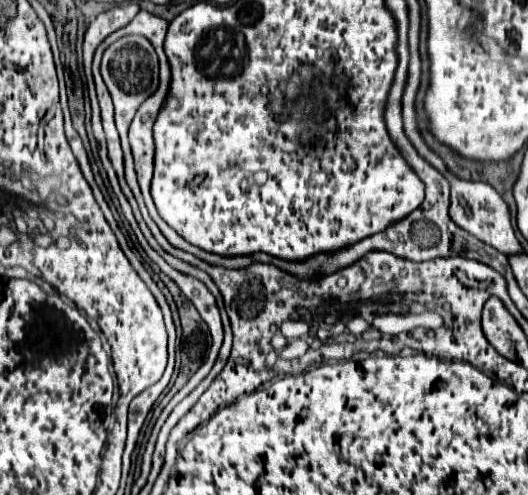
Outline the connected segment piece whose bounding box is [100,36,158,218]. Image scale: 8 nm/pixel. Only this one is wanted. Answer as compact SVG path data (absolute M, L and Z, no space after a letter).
M124 36L120 40L116 40L114 44L110 44L104 50L102 56L102 64L100 64L100 74L104 78L104 84L108 86L108 92L112 96L114 102L114 120L116 120L116 128L120 134L120 142L122 142L122 152L124 152L124 174L126 174L126 182L130 186L130 190L134 192L134 198L138 200L142 218L146 218L146 206L136 182L136 172L134 172L134 160L132 160L132 152L130 152L130 144L128 144L128 126L138 110L138 106L158 88L158 56L152 48L152 44L144 38L144 36Z

